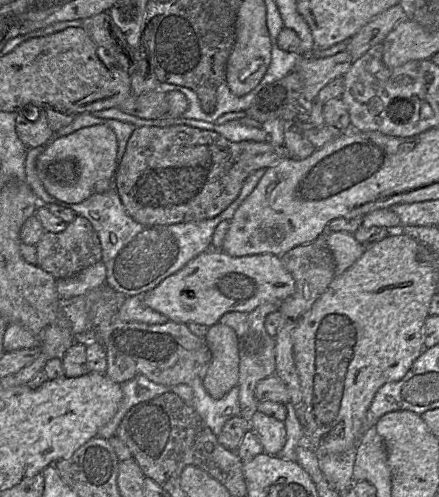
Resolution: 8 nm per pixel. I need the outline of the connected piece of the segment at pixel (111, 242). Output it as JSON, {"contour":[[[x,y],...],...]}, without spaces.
{"contour":[[[46,145],[27,148],[25,159],[25,181],[42,205],[57,204],[73,210],[77,216],[87,219],[97,233],[102,261],[106,267],[106,284],[127,297],[145,294],[164,279],[182,269],[199,254],[211,249],[212,235],[222,221],[230,221],[241,203],[252,193],[266,169],[259,169],[244,181],[239,196],[228,208],[212,219],[199,222],[171,225],[147,226],[134,221],[126,212],[115,185],[102,194],[94,194],[81,203],[69,204],[51,196],[44,188],[36,172],[36,161]]]}

